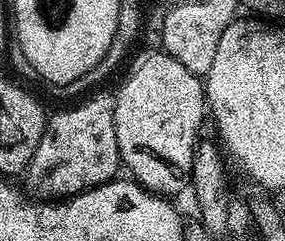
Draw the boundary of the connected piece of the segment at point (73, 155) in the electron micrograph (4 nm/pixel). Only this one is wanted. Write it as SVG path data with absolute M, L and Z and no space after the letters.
M94 95L87 97L92 99L84 98L80 107L59 111L48 118L41 145L37 145L37 153L33 153L25 172L26 190L32 196L43 201L55 201L60 197L79 195L90 187L111 182L120 174L115 95Z

